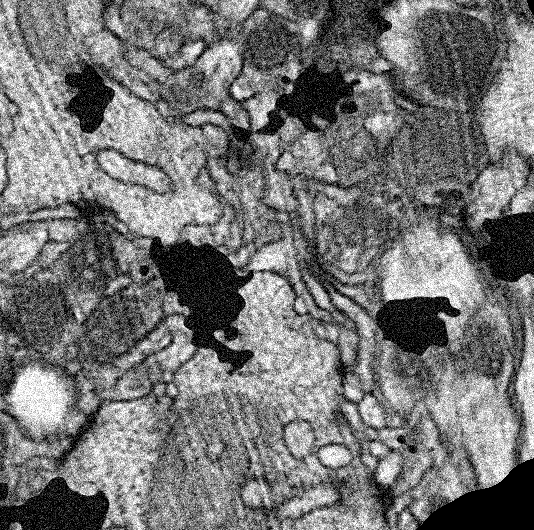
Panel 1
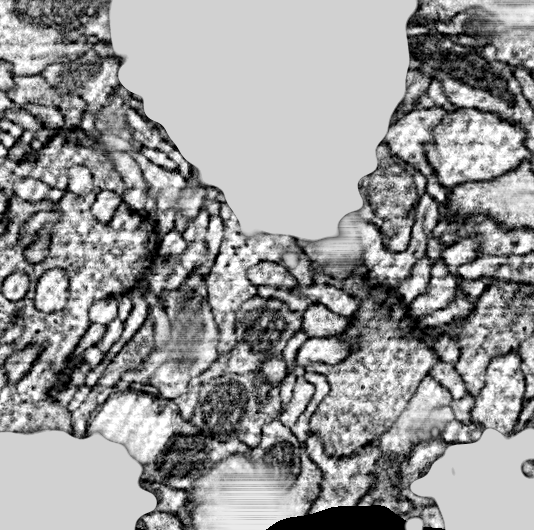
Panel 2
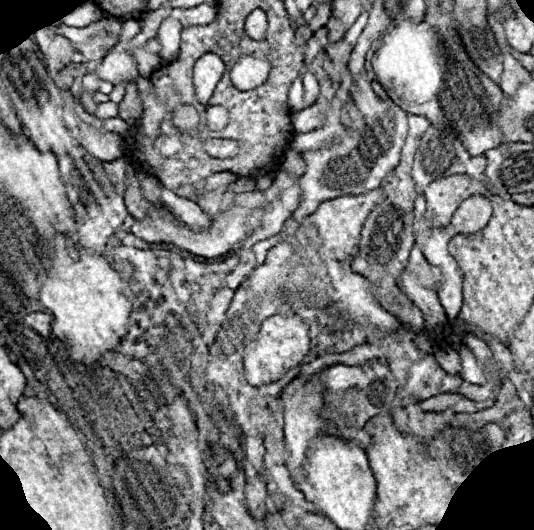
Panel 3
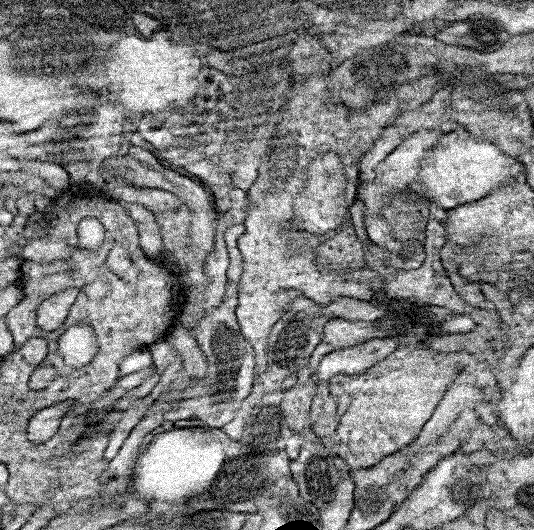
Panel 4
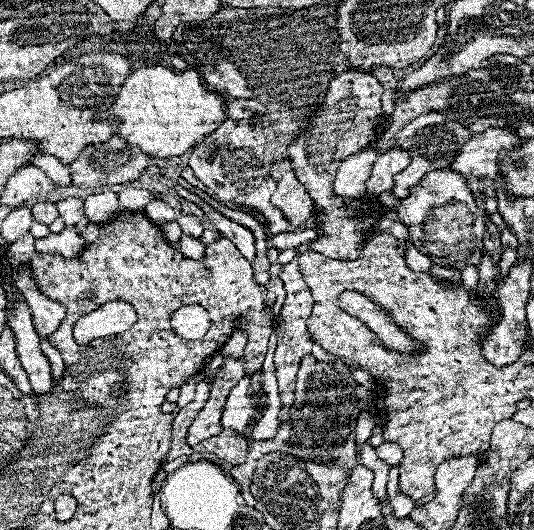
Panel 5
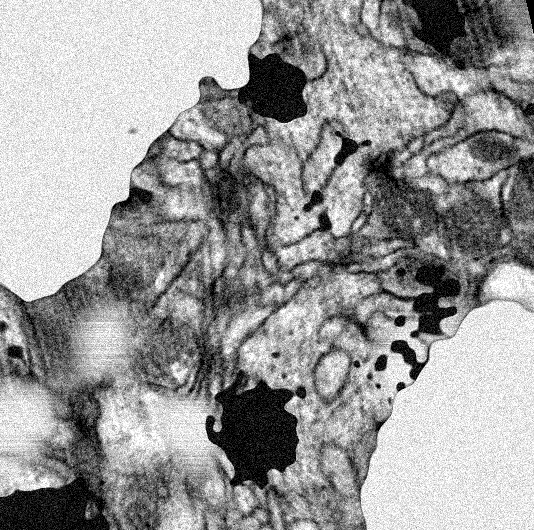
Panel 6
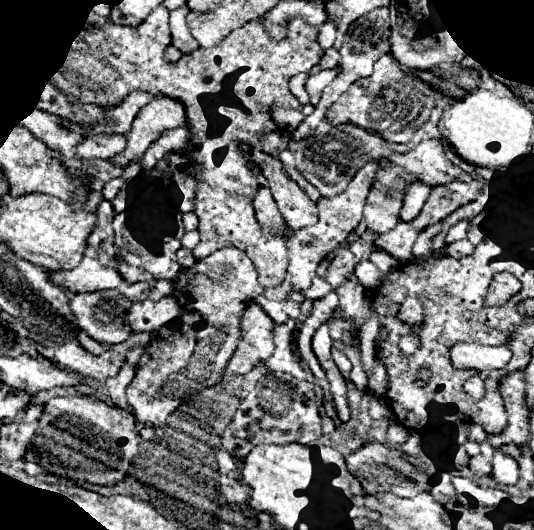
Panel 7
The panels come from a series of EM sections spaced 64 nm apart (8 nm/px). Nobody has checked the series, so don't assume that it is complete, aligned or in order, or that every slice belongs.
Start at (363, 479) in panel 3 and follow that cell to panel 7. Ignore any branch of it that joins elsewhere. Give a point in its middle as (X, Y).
(40, 229)

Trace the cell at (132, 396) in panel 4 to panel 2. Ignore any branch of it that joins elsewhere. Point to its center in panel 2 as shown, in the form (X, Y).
(114, 331)

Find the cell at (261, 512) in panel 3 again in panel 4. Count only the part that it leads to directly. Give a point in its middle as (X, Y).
(415, 96)

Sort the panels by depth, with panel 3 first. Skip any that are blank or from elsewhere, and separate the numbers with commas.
3, 4, 2, 7, 5, 6, 1

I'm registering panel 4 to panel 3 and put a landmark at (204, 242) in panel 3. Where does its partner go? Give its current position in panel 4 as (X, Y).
(186, 194)

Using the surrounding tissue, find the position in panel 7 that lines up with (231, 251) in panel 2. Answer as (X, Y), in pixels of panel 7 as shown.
(318, 245)

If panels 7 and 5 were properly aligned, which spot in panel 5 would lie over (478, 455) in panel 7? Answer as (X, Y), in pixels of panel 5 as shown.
(51, 226)

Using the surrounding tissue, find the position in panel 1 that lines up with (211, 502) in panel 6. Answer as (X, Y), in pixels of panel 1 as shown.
(410, 399)

